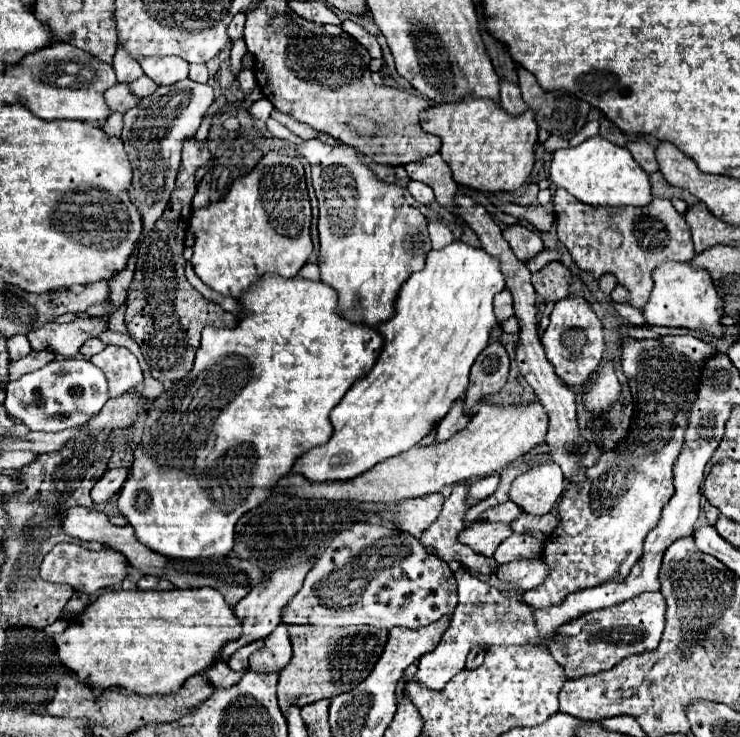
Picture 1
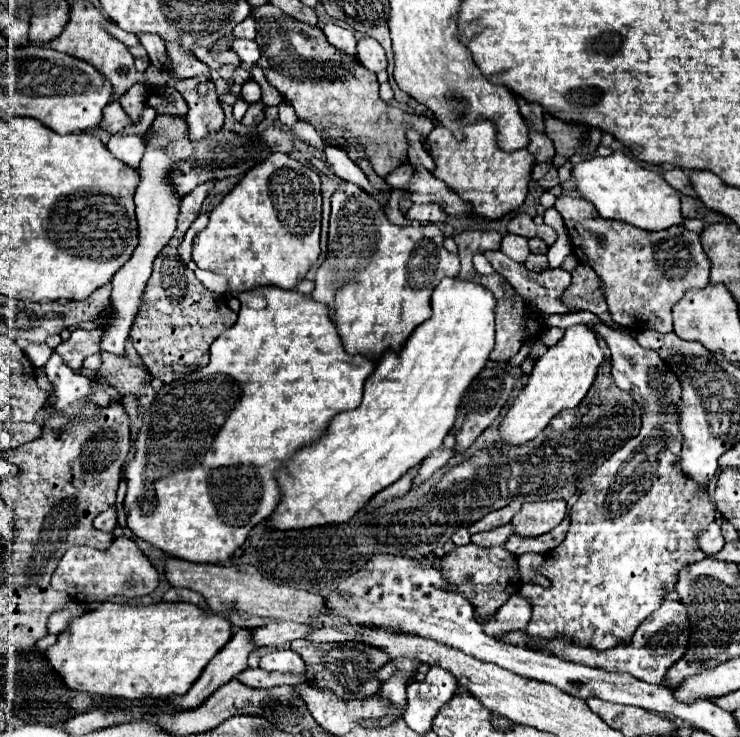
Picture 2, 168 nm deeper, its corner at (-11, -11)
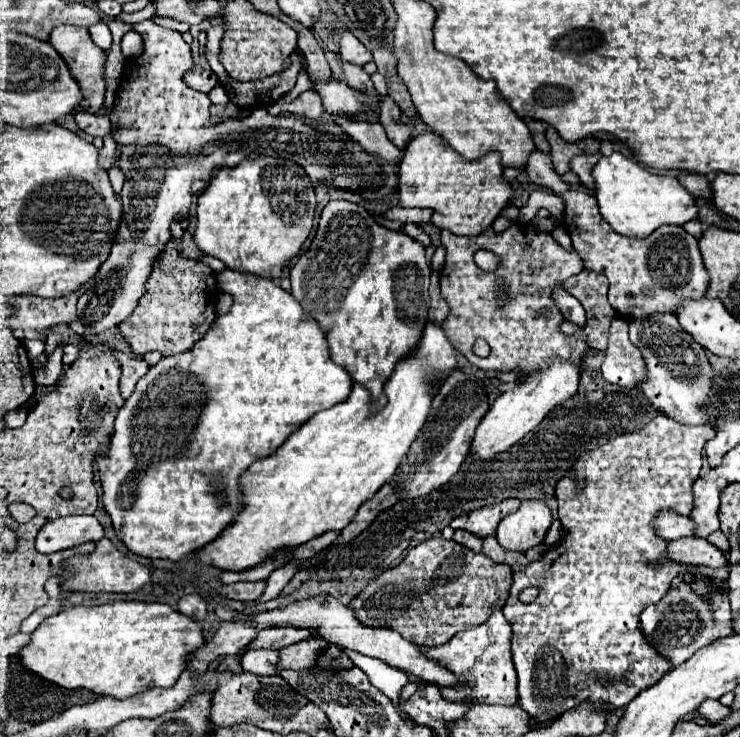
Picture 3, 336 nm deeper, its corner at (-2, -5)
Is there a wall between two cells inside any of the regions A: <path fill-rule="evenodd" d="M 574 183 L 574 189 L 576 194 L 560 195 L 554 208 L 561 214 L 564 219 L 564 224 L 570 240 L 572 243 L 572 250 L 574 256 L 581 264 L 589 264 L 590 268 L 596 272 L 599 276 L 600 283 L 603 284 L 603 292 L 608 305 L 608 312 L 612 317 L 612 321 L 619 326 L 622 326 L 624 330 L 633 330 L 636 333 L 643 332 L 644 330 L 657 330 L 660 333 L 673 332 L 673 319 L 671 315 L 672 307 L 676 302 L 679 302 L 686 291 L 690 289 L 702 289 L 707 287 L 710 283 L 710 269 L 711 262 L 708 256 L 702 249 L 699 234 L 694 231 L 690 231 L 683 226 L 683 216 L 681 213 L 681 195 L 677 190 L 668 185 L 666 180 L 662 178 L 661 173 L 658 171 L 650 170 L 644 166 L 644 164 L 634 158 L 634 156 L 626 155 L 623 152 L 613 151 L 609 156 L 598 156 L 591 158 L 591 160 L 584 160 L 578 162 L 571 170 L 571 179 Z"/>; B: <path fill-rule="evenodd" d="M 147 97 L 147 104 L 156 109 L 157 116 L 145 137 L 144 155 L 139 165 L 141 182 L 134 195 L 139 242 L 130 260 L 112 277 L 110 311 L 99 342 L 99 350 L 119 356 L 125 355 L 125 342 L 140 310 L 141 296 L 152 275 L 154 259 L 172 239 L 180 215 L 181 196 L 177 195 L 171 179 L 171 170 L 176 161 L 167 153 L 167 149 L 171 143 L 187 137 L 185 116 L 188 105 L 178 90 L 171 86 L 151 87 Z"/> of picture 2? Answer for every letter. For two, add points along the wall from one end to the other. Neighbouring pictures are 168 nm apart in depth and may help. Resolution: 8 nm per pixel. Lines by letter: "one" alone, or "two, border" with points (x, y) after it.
A: two, border (576, 194), (587, 200), (604, 218), (621, 219), (643, 229), (682, 225)
B: two, border (157, 114), (170, 113), (184, 117)

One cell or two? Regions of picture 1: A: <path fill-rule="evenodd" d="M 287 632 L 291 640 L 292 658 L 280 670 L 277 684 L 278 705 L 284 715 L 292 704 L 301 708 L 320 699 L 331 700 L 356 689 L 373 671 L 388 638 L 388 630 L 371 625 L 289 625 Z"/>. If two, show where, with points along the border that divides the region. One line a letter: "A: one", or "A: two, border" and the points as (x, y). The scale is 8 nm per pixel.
A: one

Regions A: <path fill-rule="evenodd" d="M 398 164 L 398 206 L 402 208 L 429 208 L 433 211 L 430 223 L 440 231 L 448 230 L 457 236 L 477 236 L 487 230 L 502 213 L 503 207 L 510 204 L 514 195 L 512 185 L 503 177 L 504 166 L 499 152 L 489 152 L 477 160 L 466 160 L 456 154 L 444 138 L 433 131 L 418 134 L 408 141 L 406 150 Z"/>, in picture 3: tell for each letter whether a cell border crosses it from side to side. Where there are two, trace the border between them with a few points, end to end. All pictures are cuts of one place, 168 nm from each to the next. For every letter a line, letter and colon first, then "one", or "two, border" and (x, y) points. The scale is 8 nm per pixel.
A: one

